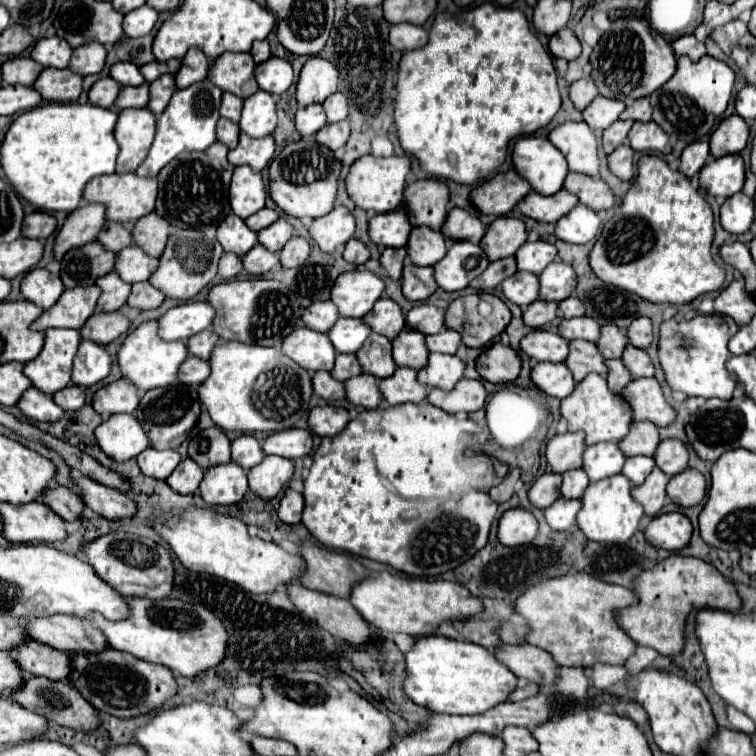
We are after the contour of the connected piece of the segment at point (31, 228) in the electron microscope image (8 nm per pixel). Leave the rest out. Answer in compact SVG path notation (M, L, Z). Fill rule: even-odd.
M44 211L28 213L22 223L22 235L38 241L46 241L54 233L54 229L56 229L56 219Z

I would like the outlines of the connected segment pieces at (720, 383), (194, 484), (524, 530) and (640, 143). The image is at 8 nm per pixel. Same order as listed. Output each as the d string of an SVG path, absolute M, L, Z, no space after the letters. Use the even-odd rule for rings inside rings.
M678 313L660 325L658 339L658 361L664 371L666 383L672 391L682 391L688 397L718 397L730 399L736 387L736 379L726 371L728 351L728 325L722 315L686 315Z
M184 459L166 479L166 483L180 495L194 495L198 491L202 477L204 471L198 467L198 463L194 463L192 459Z
M510 509L498 521L498 541L506 547L530 543L538 533L536 517L526 509Z
M634 121L628 133L628 143L634 151L660 151L664 155L670 153L668 135L654 121L648 121L648 123Z

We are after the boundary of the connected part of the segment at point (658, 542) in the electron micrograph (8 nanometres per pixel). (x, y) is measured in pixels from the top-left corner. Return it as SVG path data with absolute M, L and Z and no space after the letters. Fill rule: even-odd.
M662 513L648 523L644 535L648 543L658 549L678 551L688 545L692 537L692 525L690 519L682 513Z

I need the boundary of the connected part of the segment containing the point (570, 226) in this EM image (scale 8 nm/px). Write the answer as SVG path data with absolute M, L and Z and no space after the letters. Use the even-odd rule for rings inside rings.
M576 205L570 213L566 213L558 223L556 223L556 237L566 243L588 243L596 237L600 229L600 217L590 211L588 207Z

